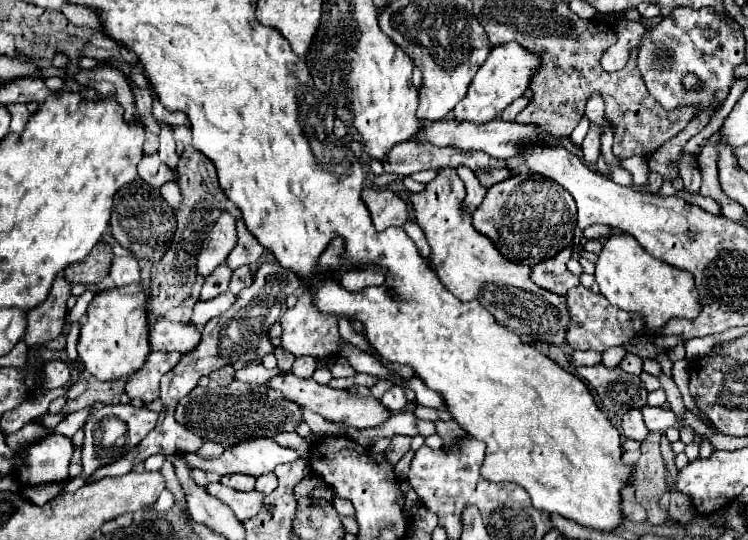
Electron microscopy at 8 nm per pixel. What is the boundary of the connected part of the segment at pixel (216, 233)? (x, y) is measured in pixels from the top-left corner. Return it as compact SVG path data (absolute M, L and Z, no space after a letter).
M225 210L203 242L203 248L197 256L197 272L201 276L209 276L215 270L215 266L225 262L225 258L235 248L235 244L237 244L235 216L231 216Z

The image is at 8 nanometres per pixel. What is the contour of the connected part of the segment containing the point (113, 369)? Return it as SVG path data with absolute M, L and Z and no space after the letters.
M141 282L135 286L105 288L87 306L87 318L81 326L77 352L83 368L99 380L129 378L143 368L149 356L149 330L147 330L147 294Z

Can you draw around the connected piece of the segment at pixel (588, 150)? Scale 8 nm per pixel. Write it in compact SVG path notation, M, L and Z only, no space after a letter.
M591 122L591 128L589 128L589 132L587 132L585 140L583 140L583 146L581 146L581 150L583 150L583 154L585 154L585 160L587 160L587 162L597 162L599 146L601 146L599 136L601 136L601 134L599 134L599 126Z

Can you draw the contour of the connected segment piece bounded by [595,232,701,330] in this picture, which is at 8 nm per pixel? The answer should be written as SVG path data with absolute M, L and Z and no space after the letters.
M619 232L607 236L595 266L595 280L601 288L601 294L611 302L611 306L617 306L625 312L641 314L649 330L661 328L671 318L693 320L701 310L691 274L653 258L639 246L639 242L631 234Z

